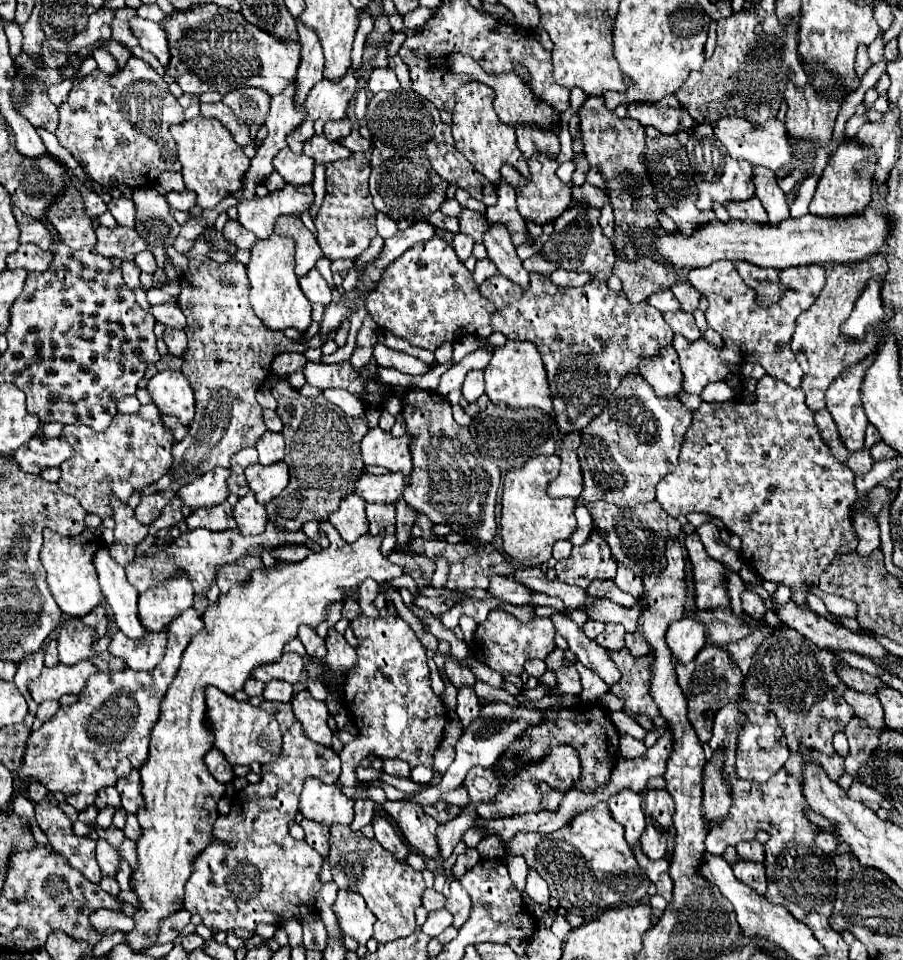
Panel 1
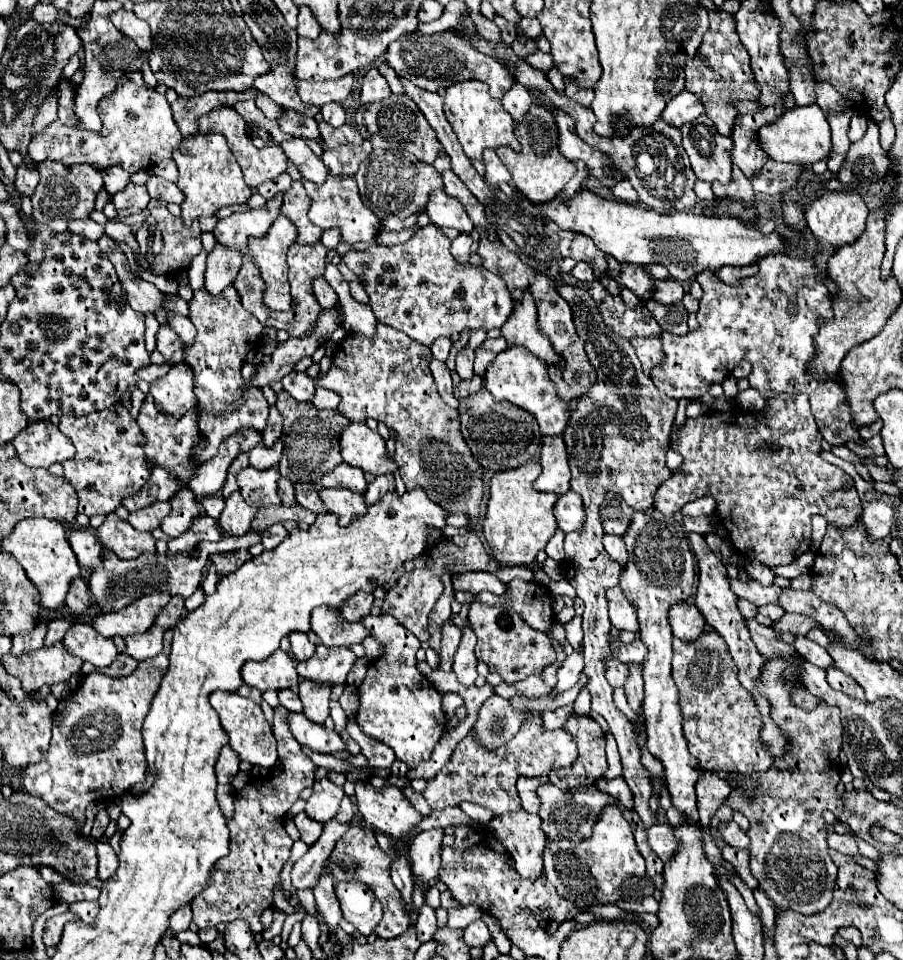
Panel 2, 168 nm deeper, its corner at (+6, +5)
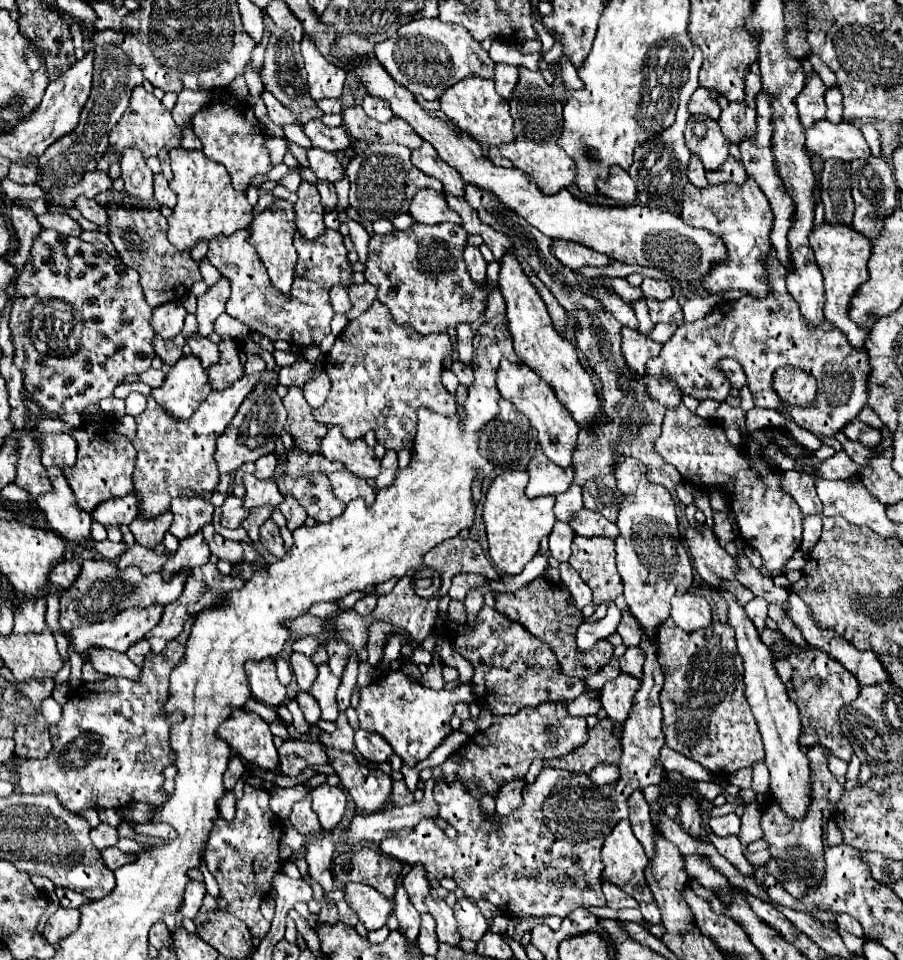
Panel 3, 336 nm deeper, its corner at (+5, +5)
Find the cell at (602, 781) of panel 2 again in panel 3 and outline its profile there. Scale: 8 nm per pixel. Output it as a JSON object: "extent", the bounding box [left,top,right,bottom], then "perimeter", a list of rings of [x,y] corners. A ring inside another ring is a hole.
{"extent":[588,765,620,785],"perimeter":[[[596,765],[596,769],[592,769],[592,773],[588,777],[596,785],[608,785],[608,783],[616,783],[618,781],[620,771],[618,771],[616,765]]]}

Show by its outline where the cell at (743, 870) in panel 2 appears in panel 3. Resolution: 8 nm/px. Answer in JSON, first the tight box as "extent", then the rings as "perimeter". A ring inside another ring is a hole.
{"extent":[710,835,754,877],"perimeter":[[[710,835],[710,841],[716,845],[718,853],[722,857],[726,857],[740,873],[750,875],[750,877],[754,875],[754,867],[744,857],[744,847],[738,841],[738,837],[716,837],[716,835]]]}

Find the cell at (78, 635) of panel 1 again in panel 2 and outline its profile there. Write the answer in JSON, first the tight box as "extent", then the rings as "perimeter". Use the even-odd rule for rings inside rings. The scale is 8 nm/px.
{"extent":[63,621,119,667],"perimeter":[[[87,621],[73,625],[67,631],[63,645],[67,645],[69,653],[73,653],[81,661],[87,661],[95,667],[109,667],[119,653],[115,643],[99,635]]]}

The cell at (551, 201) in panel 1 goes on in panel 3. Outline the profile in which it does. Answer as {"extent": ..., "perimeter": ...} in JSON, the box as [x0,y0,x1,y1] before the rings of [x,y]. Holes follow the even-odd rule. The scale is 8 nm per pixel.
{"extent":[500,67,576,195],"perimeter":[[[520,67],[520,83],[510,101],[510,115],[514,117],[516,139],[508,145],[500,145],[500,155],[528,173],[544,195],[554,195],[560,189],[570,187],[576,179],[576,161],[556,143],[562,129],[562,105],[554,99],[552,87],[544,81],[542,73]]]}

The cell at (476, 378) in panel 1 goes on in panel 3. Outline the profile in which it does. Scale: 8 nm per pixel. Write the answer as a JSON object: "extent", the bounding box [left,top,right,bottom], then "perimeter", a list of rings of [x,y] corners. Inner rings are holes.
{"extent":[456,325,474,365],"perimeter":[[[458,325],[456,327],[458,331],[458,359],[464,363],[464,365],[472,365],[472,353],[474,353],[474,347],[472,347],[472,339],[474,339],[474,333],[470,329],[470,325]]]}

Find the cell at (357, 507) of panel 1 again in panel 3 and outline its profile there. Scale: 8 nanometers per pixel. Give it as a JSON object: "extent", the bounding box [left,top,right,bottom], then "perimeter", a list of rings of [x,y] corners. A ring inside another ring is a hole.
{"extent":[328,471,376,507],"perimeter":[[[334,471],[328,479],[330,479],[334,495],[342,503],[350,503],[350,501],[362,497],[366,501],[366,505],[370,507],[372,501],[374,501],[374,497],[376,497],[376,491],[364,479],[352,475],[350,471]]]}

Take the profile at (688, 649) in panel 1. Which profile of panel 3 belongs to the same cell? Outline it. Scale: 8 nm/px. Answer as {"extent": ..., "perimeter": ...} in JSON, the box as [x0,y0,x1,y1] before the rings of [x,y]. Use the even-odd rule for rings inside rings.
{"extent":[672,595,712,633],"perimeter":[[[676,595],[672,599],[672,619],[680,629],[692,633],[712,623],[712,607],[700,595]]]}

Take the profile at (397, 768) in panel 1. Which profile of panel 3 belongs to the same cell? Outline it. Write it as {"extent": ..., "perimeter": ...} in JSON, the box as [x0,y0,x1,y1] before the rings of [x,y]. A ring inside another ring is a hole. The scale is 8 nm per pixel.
{"extent":[354,729,394,761],"perimeter":[[[358,729],[354,735],[354,741],[356,741],[356,749],[368,761],[388,761],[388,757],[394,753],[392,747],[388,745],[388,741],[384,737],[380,737],[378,733]]]}

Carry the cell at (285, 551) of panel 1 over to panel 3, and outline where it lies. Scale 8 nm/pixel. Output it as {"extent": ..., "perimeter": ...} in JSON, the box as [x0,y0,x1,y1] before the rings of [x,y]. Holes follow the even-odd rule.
{"extent":[260,519,286,557],"perimeter":[[[272,519],[266,521],[266,525],[260,527],[260,543],[264,545],[264,549],[268,549],[274,557],[282,557],[286,553],[284,549],[284,541],[280,537],[280,531],[276,527],[276,523]]]}

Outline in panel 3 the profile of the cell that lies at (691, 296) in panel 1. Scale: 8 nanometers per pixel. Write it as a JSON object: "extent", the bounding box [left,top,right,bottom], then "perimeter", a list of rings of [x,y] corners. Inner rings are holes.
{"extent":[640,279,674,301],"perimeter":[[[644,279],[640,289],[646,299],[656,299],[656,301],[666,301],[674,295],[672,285],[664,279]]]}

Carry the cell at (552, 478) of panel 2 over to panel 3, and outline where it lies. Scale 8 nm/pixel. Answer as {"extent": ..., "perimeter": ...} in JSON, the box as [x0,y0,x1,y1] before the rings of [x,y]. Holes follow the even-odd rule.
{"extent":[526,447,574,497],"perimeter":[[[538,447],[536,455],[532,457],[532,461],[528,465],[528,475],[530,475],[530,483],[526,487],[528,497],[556,495],[570,487],[570,483],[574,479],[574,469],[556,465]]]}

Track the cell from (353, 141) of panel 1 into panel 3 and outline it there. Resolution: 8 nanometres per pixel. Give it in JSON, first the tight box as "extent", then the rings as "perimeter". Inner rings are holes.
{"extent":[304,119,352,153],"perimeter":[[[320,119],[308,121],[304,125],[304,133],[310,137],[312,147],[318,147],[318,149],[328,151],[328,153],[336,153],[340,149],[346,149],[350,145],[350,141],[352,141],[342,125],[330,129],[330,127],[322,125]]]}

